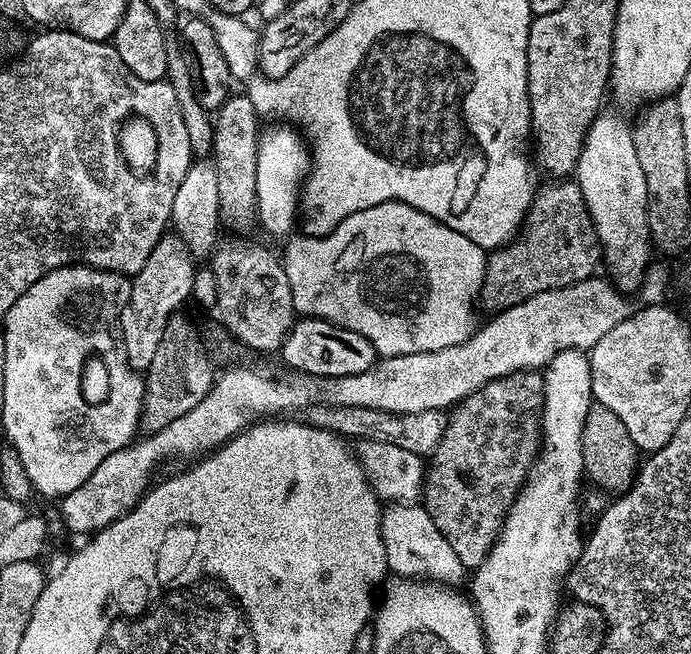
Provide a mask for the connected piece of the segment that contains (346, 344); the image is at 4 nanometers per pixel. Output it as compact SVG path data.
M300 318L293 323L292 329L286 334L284 345L278 350L289 364L293 373L305 372L310 376L349 376L362 374L375 364L378 354L374 346L362 334L354 334L354 330L340 328L325 320Z

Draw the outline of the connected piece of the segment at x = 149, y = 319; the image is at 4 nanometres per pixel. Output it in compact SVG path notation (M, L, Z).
M166 234L157 242L154 250L150 250L146 266L131 277L130 298L118 321L118 335L129 366L141 374L147 373L150 362L154 362L154 353L162 342L166 322L183 309L180 307L184 299L196 284L196 268L192 263L193 257L182 247L179 236Z

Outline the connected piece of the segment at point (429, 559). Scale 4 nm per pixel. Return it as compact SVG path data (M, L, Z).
M392 502L380 513L380 529L382 530L382 546L386 550L388 572L396 578L407 578L421 582L439 582L445 586L459 585L459 580L466 576L462 562L458 562L458 554L454 554L450 542L442 538L442 530L434 526L434 518L419 503L401 504Z

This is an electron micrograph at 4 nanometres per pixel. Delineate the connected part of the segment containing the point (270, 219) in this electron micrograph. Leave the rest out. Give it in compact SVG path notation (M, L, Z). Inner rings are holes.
M280 126L276 132L265 131L256 154L258 184L256 186L256 218L259 227L272 236L287 237L298 224L298 205L304 178L310 167L310 149L301 133L292 126Z

